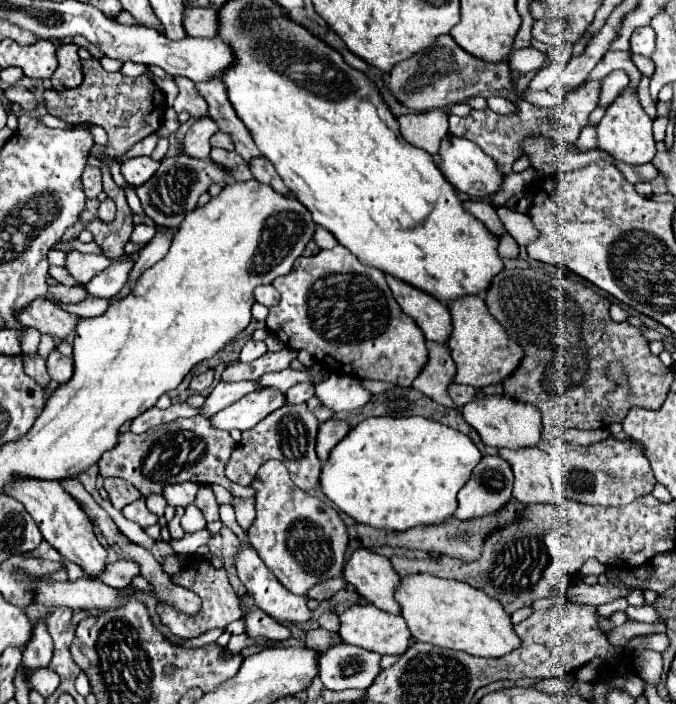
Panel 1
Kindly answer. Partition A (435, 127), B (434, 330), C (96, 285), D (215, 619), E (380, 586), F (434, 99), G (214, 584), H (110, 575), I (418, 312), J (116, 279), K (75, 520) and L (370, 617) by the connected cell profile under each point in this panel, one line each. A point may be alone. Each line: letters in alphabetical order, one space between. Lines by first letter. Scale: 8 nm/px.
A
B I
C J
D G
E
F
H
K
L

